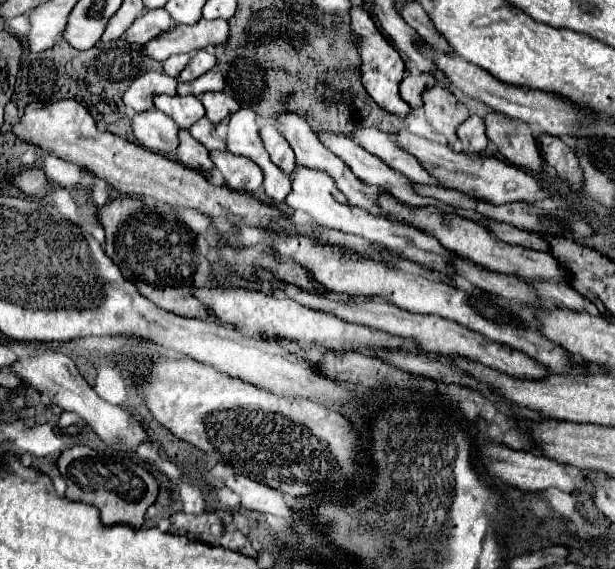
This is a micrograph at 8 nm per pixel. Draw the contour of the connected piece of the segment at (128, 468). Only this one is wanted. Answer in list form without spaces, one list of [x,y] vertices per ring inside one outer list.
[[[70,447],[62,451],[56,461],[58,471],[66,479],[66,497],[72,501],[92,503],[100,509],[104,525],[124,523],[130,527],[142,527],[146,509],[156,501],[158,481],[142,465],[132,459],[114,457],[112,453],[98,453],[90,447]]]

